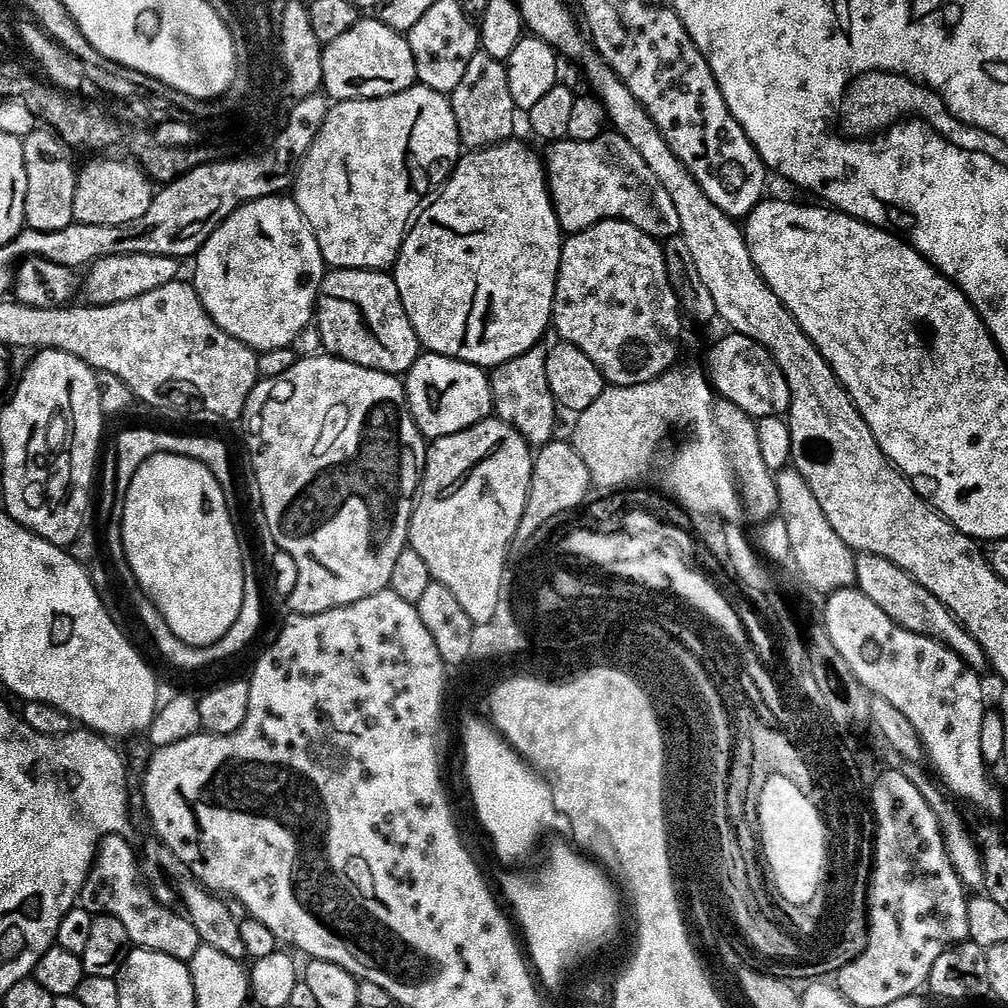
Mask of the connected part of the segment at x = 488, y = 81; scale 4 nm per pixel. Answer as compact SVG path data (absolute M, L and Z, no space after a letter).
M484 51L477 52L466 66L466 75L458 82L458 90L450 94L454 118L458 122L461 145L468 150L492 148L513 139L518 109L510 98L508 69L505 61L490 58Z

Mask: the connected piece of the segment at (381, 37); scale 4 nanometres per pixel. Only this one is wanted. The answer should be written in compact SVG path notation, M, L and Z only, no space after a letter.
M378 18L357 19L356 25L346 30L342 38L334 38L334 42L323 45L322 51L322 88L333 101L381 100L417 87L414 54L407 35L395 32Z

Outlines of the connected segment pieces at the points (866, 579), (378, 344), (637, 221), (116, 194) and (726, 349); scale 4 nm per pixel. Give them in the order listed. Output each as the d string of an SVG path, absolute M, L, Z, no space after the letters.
M869 552L857 555L856 584L859 592L866 594L866 598L870 598L870 602L874 602L874 606L878 606L878 610L882 610L898 626L942 641L953 648L971 668L980 670L985 667L986 657L982 646L978 646L978 642L952 615L952 611L938 598L934 598L934 594L930 594L930 590L926 590L926 586L919 584L909 572L894 566L894 562Z
M337 268L329 271L320 284L314 309L314 327L320 333L323 351L351 364L370 370L386 372L389 376L403 377L412 369L420 355L420 339L410 326L410 318L402 306L395 279L387 271L366 268Z
M605 134L590 142L558 140L549 148L552 149L549 150L548 156L546 155L548 191L552 193L552 204L556 207L556 217L565 233L581 232L594 226L600 220L625 220L638 226L638 230L657 238L671 237L677 231L680 219L670 194L661 191L660 200L656 197L646 162L637 154L634 146L626 142L626 138L618 134Z
M96 158L93 164L88 164L82 171L77 175L76 178L76 193L74 194L74 214L76 215L75 223L78 224L89 224L90 226L122 226L123 224L129 224L130 222L134 222L138 218L142 218L142 214L146 214L146 210L150 210L150 206L152 205L152 197L154 195L154 187L152 188L152 184L147 180L148 176L145 175L143 171L135 163L129 162L127 164L124 160L100 160L104 158Z
M728 334L725 340L715 345L724 356L728 356L728 372L720 372L720 360L716 360L716 373L710 377L711 383L725 400L734 402L748 416L781 416L792 407L792 391L786 390L786 374L778 376L778 362L758 342L748 336Z

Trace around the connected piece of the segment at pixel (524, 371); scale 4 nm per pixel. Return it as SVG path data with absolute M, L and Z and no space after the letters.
M537 346L510 362L498 365L490 372L492 406L495 415L503 424L518 428L523 434L525 442L536 450L552 443L557 435L556 412L558 413L558 405L546 382L547 357L548 348Z

